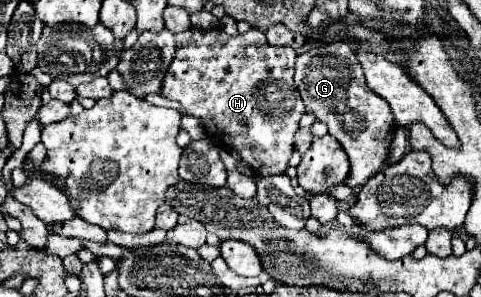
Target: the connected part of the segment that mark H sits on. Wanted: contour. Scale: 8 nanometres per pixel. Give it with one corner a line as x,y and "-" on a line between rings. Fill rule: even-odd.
257,29
223,43
179,47
161,85
161,95
181,103
183,113
201,119
219,147
231,147
259,175
279,175
293,153
293,137
305,105
293,83
293,49
271,47

